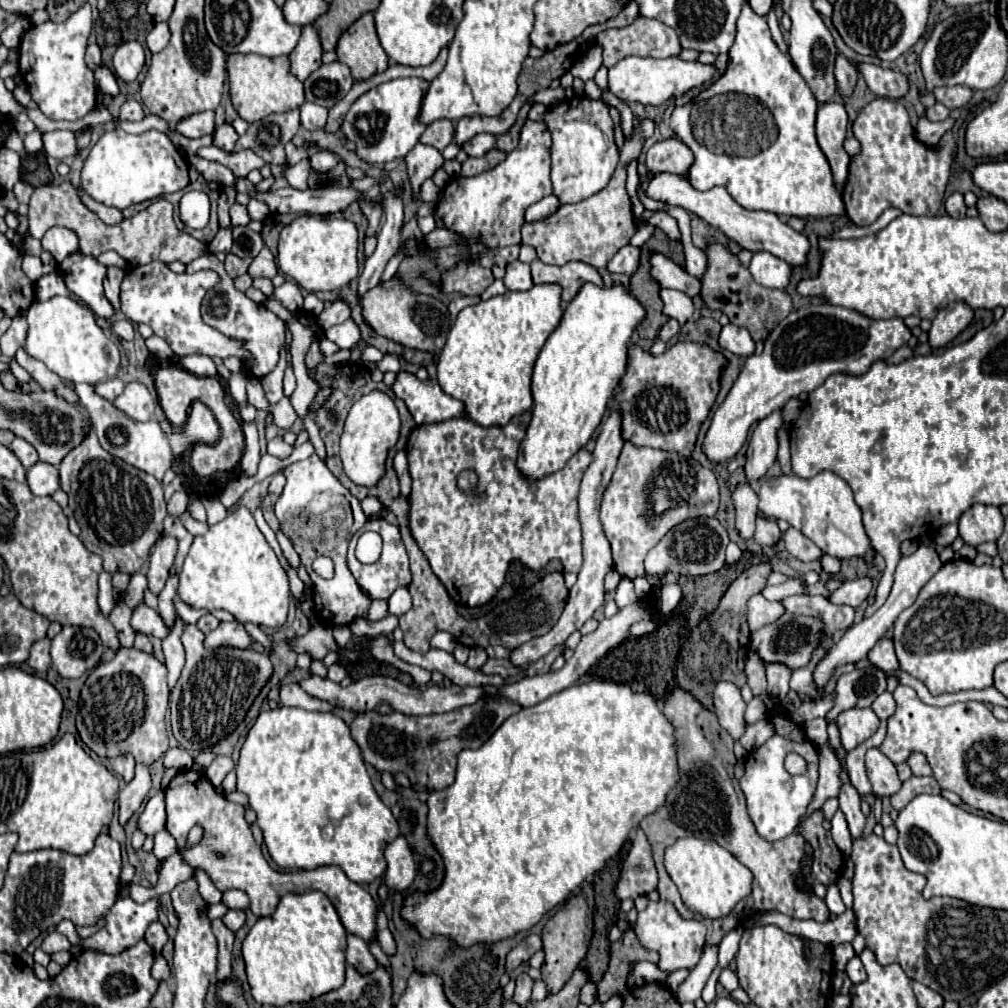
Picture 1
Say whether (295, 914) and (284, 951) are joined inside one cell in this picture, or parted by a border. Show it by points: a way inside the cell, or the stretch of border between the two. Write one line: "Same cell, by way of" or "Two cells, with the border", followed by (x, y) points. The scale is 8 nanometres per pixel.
Same cell, by way of (295, 948)

